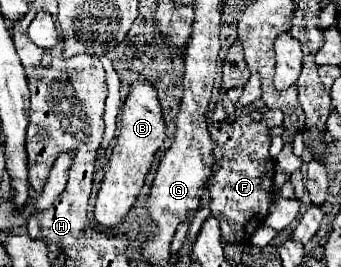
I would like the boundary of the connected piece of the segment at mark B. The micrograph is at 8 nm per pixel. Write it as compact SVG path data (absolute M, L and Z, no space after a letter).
M140 80L140 82L132 84L132 90L124 102L120 120L122 120L122 130L116 136L118 142L104 168L104 180L100 184L100 190L96 196L96 208L94 208L96 224L102 230L116 228L122 222L122 218L126 216L126 212L132 208L132 204L144 184L144 176L152 166L154 154L158 152L158 148L162 146L162 140L166 138L166 124L164 124L164 118L160 112L160 102L158 102L154 86L150 82Z

